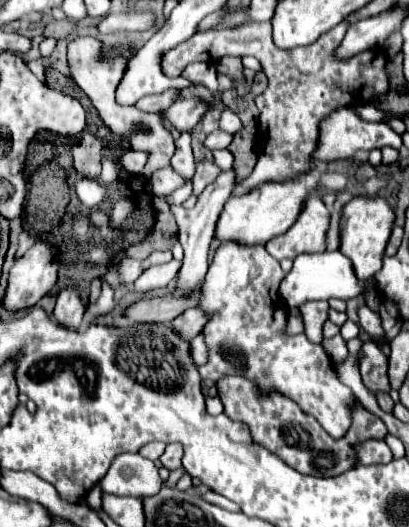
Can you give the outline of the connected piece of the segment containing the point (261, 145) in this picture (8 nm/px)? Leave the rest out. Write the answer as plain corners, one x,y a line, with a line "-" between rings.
246,22
234,30
206,30
206,32
196,32
190,40
178,44
170,52
164,54
162,58
162,72
166,76
180,76
180,72
186,68
190,62
210,62
212,60
212,50
214,50
214,60
220,60
224,56
254,56
262,64
264,74
268,76
268,88
256,96
256,106
260,110
260,134
258,134
258,162
248,178
238,182
236,190
232,194
248,194
248,190
254,190
254,186
260,186
264,182
288,182
290,178
298,178
298,174
304,174
306,170
314,168
314,146
318,146
318,130
320,122
324,116
332,114
340,106
348,104
358,104
360,96
364,102
364,90
366,90
366,102
372,102
376,94
384,94
388,90
388,78
386,78
386,56
380,56
380,50
366,50
346,62
340,62
334,58
336,46
342,42
344,34
348,30
348,24
338,24
322,38
318,38
314,44
306,48
292,48
292,50
280,50
272,42
272,24
264,22

